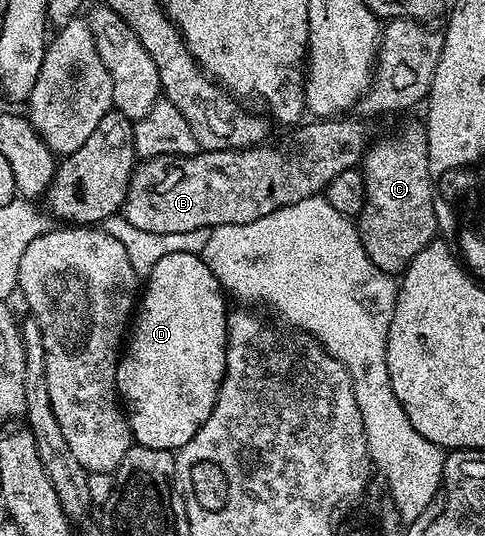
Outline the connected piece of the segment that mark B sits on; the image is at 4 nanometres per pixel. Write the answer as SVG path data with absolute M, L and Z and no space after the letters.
M353 115L340 119L313 119L310 125L302 123L296 126L292 130L293 145L262 143L251 149L211 149L195 152L189 157L150 157L142 160L134 168L129 181L123 216L140 231L171 235L173 232L195 231L196 228L214 229L220 225L255 223L255 219L263 219L263 215L271 215L271 211L291 207L291 203L299 203L299 199L324 194L339 171L360 166L365 150L371 144L371 136L365 130L366 122L349 116Z

